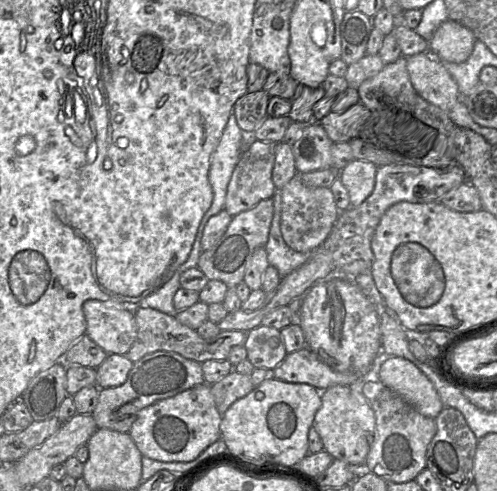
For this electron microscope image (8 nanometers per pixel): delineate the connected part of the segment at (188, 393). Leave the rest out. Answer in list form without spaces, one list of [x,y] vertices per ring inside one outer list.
[[[203,383],[141,409],[129,435],[144,457],[161,462],[190,462],[221,438],[221,419],[211,385]]]

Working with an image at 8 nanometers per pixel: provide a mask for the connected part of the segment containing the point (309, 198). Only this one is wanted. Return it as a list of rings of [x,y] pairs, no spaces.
[[[297,173],[281,190],[281,233],[285,243],[297,252],[312,252],[329,236],[340,215],[330,188],[308,187]]]

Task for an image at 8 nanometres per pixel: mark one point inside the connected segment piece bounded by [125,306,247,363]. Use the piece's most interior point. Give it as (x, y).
(156, 331)

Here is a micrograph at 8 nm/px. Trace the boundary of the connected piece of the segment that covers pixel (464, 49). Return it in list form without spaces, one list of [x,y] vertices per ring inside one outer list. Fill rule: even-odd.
[[[447,19],[428,42],[432,56],[451,63],[465,62],[471,55],[477,38],[467,27]]]

